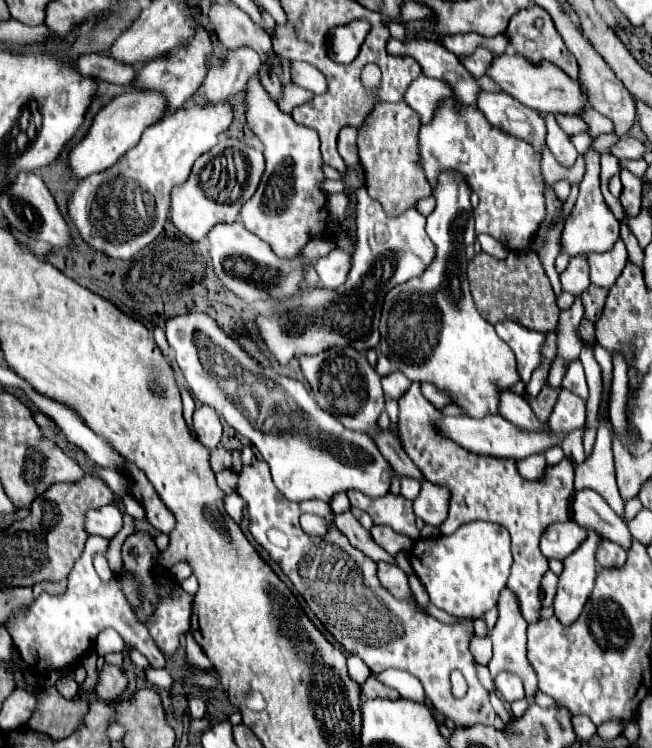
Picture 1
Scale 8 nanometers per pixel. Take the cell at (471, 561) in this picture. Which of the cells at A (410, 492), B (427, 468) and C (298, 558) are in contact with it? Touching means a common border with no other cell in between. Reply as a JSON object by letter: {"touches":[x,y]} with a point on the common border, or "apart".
{"A":"apart","B":{"touches":[496,524]},"C":{"touches":[467,617]}}

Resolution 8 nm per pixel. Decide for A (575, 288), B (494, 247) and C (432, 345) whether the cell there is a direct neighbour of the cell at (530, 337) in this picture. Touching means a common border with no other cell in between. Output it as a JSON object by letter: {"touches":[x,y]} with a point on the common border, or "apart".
{"A":"apart","B":"apart","C":{"touches":[510,350]}}

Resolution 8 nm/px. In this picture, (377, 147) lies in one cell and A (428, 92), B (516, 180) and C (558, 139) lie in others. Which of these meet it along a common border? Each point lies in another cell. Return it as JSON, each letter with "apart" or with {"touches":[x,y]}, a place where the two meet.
{"A":{"touches":[413,110]},"B":{"touches":[417,160]},"C":"apart"}

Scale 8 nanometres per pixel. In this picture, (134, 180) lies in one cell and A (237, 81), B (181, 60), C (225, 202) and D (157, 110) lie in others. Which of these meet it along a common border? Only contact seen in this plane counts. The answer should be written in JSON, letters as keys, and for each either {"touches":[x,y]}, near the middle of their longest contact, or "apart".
{"A":{"touches":[218,103]},"B":{"touches":[178,108]},"C":{"touches":[185,180]},"D":{"touches":[126,151]}}

